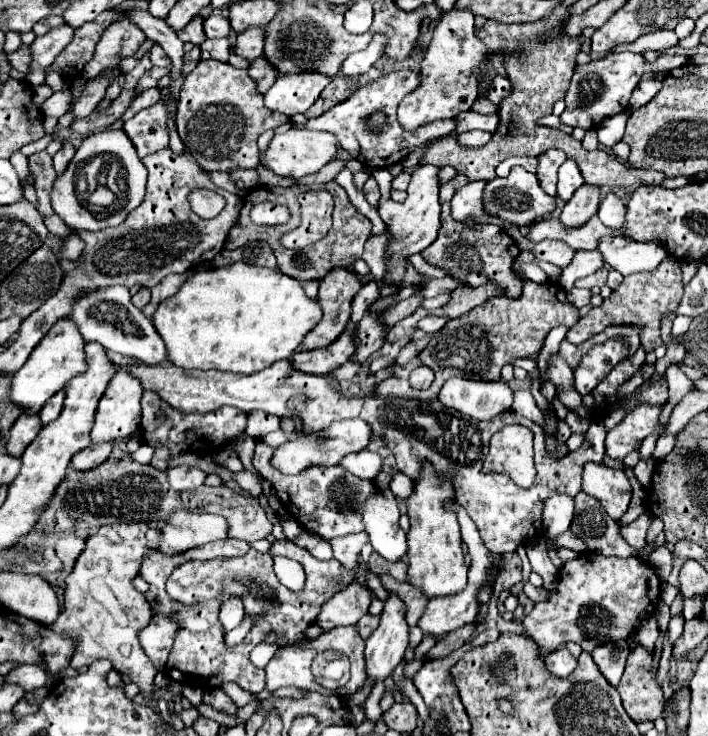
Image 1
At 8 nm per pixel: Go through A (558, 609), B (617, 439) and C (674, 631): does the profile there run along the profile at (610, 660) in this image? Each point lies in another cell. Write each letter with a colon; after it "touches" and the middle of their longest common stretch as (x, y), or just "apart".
A: touches (611, 641)
B: apart
C: apart

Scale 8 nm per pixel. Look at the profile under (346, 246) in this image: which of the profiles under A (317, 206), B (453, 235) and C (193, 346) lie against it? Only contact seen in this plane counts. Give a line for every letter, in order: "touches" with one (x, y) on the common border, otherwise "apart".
A: touches (329, 228)
B: apart
C: touches (290, 275)

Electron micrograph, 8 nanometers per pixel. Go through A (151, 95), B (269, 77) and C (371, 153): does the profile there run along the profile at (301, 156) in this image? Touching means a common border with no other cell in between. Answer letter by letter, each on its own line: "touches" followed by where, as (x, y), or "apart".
A: apart
B: apart
C: touches (320, 130)

